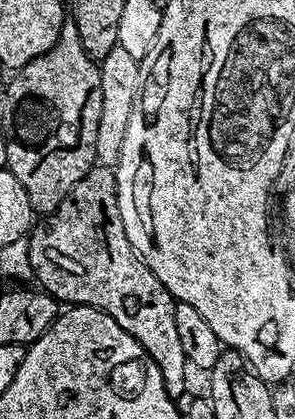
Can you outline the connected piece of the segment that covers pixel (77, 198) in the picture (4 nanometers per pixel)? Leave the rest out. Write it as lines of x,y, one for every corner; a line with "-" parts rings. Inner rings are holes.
95,165
88,174
60,201
57,209
41,221
35,222
29,236
30,265
37,286
57,299
59,304
76,307
95,307
105,318
116,321
124,333
128,333
156,361
160,377
164,379
164,389
170,398
177,400
187,394
186,371
188,364
184,349
180,346
180,336
176,330
176,313
173,295
165,285
139,259
124,233
124,221
120,221
118,208
118,176
113,167

